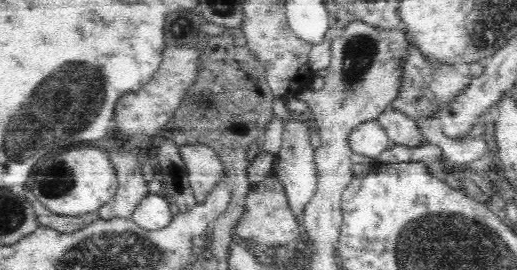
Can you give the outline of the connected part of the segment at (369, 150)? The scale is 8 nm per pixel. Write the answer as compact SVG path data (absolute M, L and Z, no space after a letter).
M377 120L365 121L351 130L347 143L351 151L377 159L377 156L389 146L389 137Z

